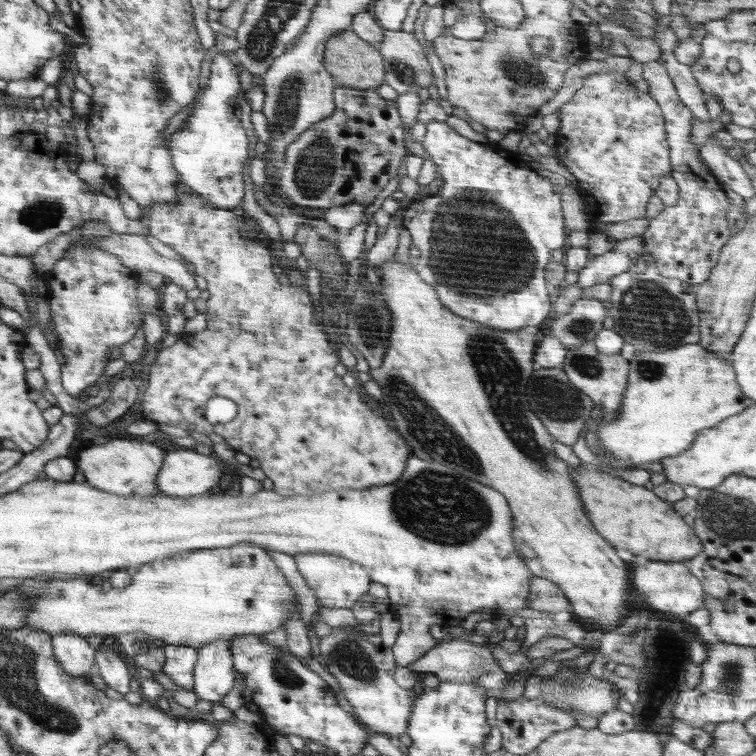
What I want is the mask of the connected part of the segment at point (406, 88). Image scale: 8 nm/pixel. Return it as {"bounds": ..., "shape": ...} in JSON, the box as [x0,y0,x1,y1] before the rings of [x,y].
{"bounds":[379,30,435,94],"shape":[[[384,30],[379,51],[387,67],[385,80],[399,94],[420,92],[432,86],[435,77],[414,33]]]}

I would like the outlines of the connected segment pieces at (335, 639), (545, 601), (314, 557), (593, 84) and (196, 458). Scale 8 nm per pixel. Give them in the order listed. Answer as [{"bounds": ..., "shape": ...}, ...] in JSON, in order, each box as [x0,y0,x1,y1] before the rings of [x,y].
[{"bounds":[318,628,412,738],"shape":[[[333,628],[328,636],[320,637],[318,652],[324,660],[326,669],[336,678],[344,693],[346,702],[354,709],[355,716],[372,733],[388,734],[400,738],[407,732],[411,719],[412,698],[406,688],[394,682],[394,668],[397,667],[392,656],[392,648],[370,643],[364,634],[342,631]]]},{"bounds":[528,578,571,613],"shape":[[[531,578],[531,596],[528,596],[528,607],[547,613],[570,610],[571,604],[564,591],[554,582],[544,578]]]},{"bounds":[294,552,368,608],"shape":[[[308,552],[294,556],[298,572],[304,581],[312,588],[320,607],[328,608],[352,608],[358,601],[358,597],[366,594],[368,590],[368,572],[348,558],[336,556],[336,554],[324,554],[324,552]]]},{"bounds":[557,71,670,234],"shape":[[[602,71],[584,79],[572,100],[559,108],[558,116],[557,157],[576,178],[579,194],[588,211],[588,234],[602,233],[605,227],[616,222],[645,218],[646,204],[660,186],[662,174],[670,174],[669,144],[666,142],[667,132],[664,132],[667,124],[664,124],[662,107],[658,101],[648,94],[642,94],[640,90],[634,90],[628,78],[618,78],[616,71]]]},{"bounds":[156,448,232,497],"shape":[[[187,448],[168,449],[160,474],[156,475],[156,484],[159,485],[157,490],[164,495],[180,497],[206,495],[217,491],[222,476],[231,471],[232,468],[218,460],[214,454],[206,456]]]}]

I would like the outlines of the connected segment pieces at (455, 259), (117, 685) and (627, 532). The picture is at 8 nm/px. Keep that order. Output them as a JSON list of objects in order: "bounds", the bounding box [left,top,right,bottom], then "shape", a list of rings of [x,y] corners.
[{"bounds":[402,120,566,331],"shape":[[[434,120],[425,125],[421,146],[436,163],[436,174],[442,176],[443,184],[436,194],[413,200],[402,216],[403,228],[420,251],[420,258],[414,260],[415,272],[435,289],[444,306],[460,318],[498,330],[516,331],[542,325],[553,303],[546,290],[544,266],[552,250],[562,249],[566,240],[560,196],[554,192],[550,179],[538,175],[519,154],[468,140],[450,128],[447,121]]]},{"bounds":[95,642,133,696],"shape":[[[102,642],[102,645],[95,652],[96,664],[98,664],[102,680],[110,690],[114,690],[124,696],[128,695],[133,674],[128,670],[126,662],[122,659],[123,655],[120,649],[117,647],[111,650]]]},{"bounds":[573,464,704,562],"shape":[[[583,464],[573,470],[576,471],[576,484],[580,489],[580,501],[582,501],[586,517],[590,517],[594,529],[600,532],[600,536],[606,538],[612,546],[630,550],[632,554],[648,558],[648,561],[664,560],[664,562],[690,560],[704,551],[700,536],[696,536],[695,530],[690,529],[688,523],[684,521],[684,516],[674,512],[672,502],[665,501],[643,486],[632,484],[620,477],[612,477],[608,472],[590,470]]]}]

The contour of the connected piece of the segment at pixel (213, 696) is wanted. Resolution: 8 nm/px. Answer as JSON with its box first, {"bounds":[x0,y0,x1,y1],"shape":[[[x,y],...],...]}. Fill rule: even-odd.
{"bounds":[193,638,236,703],"shape":[[[220,638],[198,649],[193,692],[198,699],[219,703],[233,689],[236,672],[230,639]]]}

